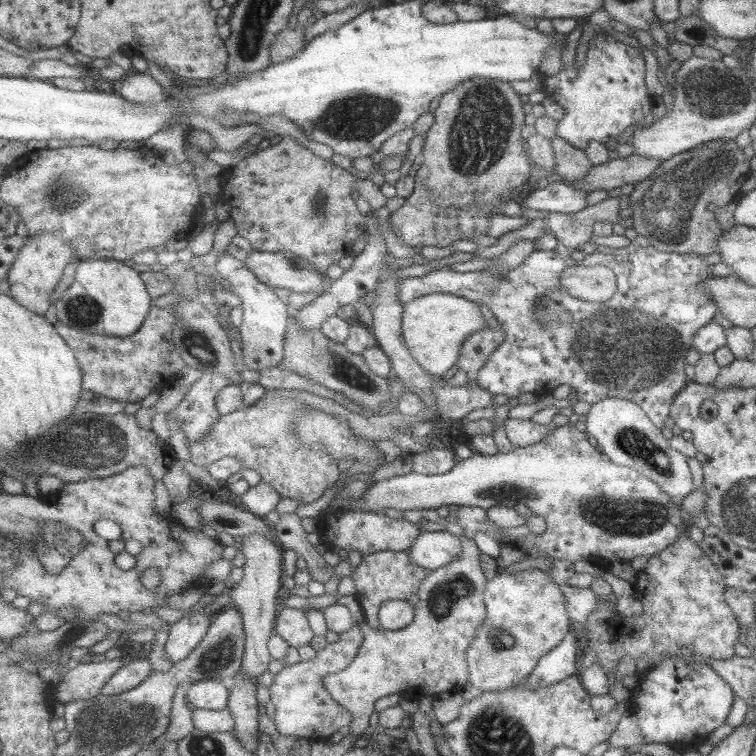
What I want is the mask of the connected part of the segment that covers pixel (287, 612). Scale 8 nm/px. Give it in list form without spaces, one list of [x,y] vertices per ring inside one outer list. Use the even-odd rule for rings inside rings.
[[[282,606],[277,623],[277,634],[283,636],[291,646],[298,649],[308,646],[317,638],[316,632],[310,626],[305,609]]]

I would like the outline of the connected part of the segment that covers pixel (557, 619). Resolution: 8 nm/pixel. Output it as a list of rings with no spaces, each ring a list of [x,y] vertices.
[[[540,569],[496,575],[490,579],[486,602],[489,606],[490,620],[480,627],[478,640],[474,642],[474,648],[470,648],[470,682],[483,692],[508,690],[523,684],[529,678],[529,674],[540,662],[541,656],[548,655],[569,634],[568,629],[573,622],[566,612],[566,599],[562,591],[549,574],[546,571],[540,572]]]

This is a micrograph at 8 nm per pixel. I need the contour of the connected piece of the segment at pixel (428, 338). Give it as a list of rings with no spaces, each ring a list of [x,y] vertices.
[[[437,292],[406,305],[404,335],[414,357],[435,378],[458,366],[470,336],[489,327],[487,310],[480,303],[452,293]]]

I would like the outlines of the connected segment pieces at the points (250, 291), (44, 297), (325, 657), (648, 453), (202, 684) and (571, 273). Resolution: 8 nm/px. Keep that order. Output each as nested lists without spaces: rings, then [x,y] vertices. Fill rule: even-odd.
[[[230,247],[218,257],[218,263],[214,269],[244,301],[242,306],[244,321],[240,329],[244,337],[242,349],[245,356],[245,368],[261,371],[280,367],[282,361],[286,359],[286,340],[294,315],[292,306],[276,294],[275,287],[262,282],[245,261],[240,261],[230,254],[229,249]]]
[[[55,234],[29,235],[26,246],[14,263],[8,278],[15,299],[32,312],[48,314],[54,303],[53,294],[62,282],[68,264],[77,260],[74,258],[74,252],[75,250],[69,242]]]
[[[356,625],[352,631],[342,634],[340,642],[330,643],[330,646],[319,651],[314,659],[288,664],[276,675],[270,691],[276,704],[274,722],[282,735],[326,741],[330,736],[338,734],[344,726],[352,728],[354,713],[333,697],[326,688],[324,679],[325,676],[345,671],[350,667],[360,654],[365,638],[365,632]]]
[[[610,398],[591,406],[586,414],[588,437],[612,462],[629,466],[660,486],[662,492],[672,499],[682,500],[694,488],[693,477],[688,467],[688,457],[670,447],[669,439],[656,427],[646,413],[634,402]]]
[[[218,678],[191,682],[190,702],[196,708],[225,710],[229,708],[232,692]]]
[[[571,262],[561,275],[561,280],[571,295],[595,303],[608,300],[617,289],[615,272],[603,264],[584,266]]]

